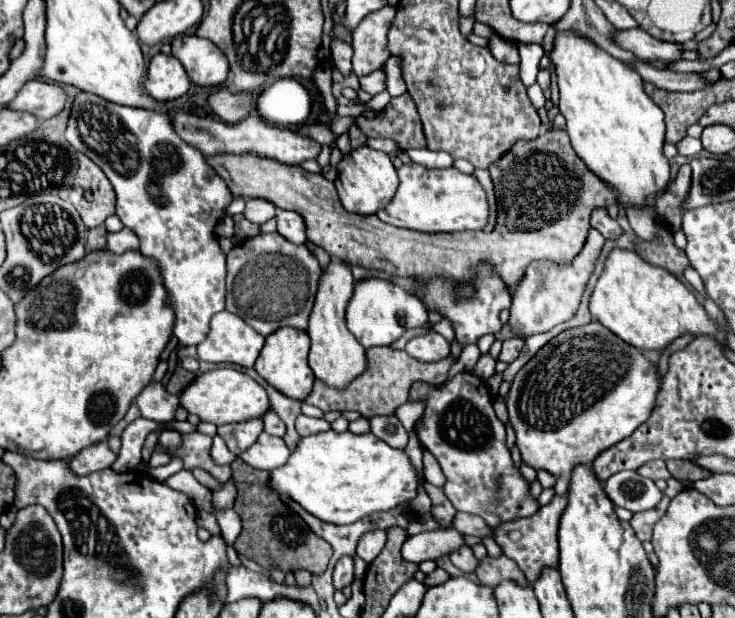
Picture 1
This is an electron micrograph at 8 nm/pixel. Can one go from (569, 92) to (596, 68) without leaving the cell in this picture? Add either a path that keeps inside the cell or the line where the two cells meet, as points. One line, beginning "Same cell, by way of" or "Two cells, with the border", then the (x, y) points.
Same cell, by way of (587, 83)

